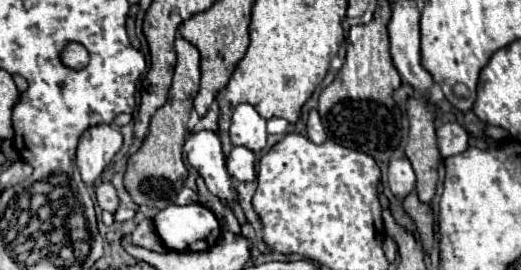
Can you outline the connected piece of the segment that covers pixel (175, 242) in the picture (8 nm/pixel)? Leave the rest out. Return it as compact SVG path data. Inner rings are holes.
M170 204L156 214L154 224L164 246L176 252L204 252L220 238L216 216L202 204Z

